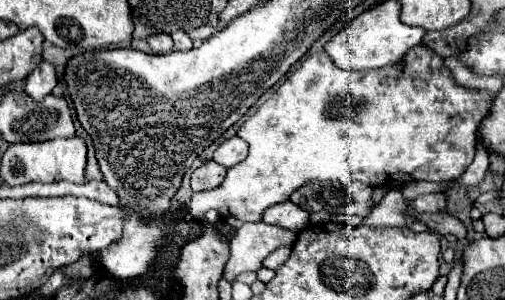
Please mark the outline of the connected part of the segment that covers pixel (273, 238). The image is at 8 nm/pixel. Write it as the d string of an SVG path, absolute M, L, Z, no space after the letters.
M245 223L231 239L231 259L225 267L225 279L229 283L243 271L261 269L263 259L277 247L291 247L297 239L297 231L285 231L269 223Z

